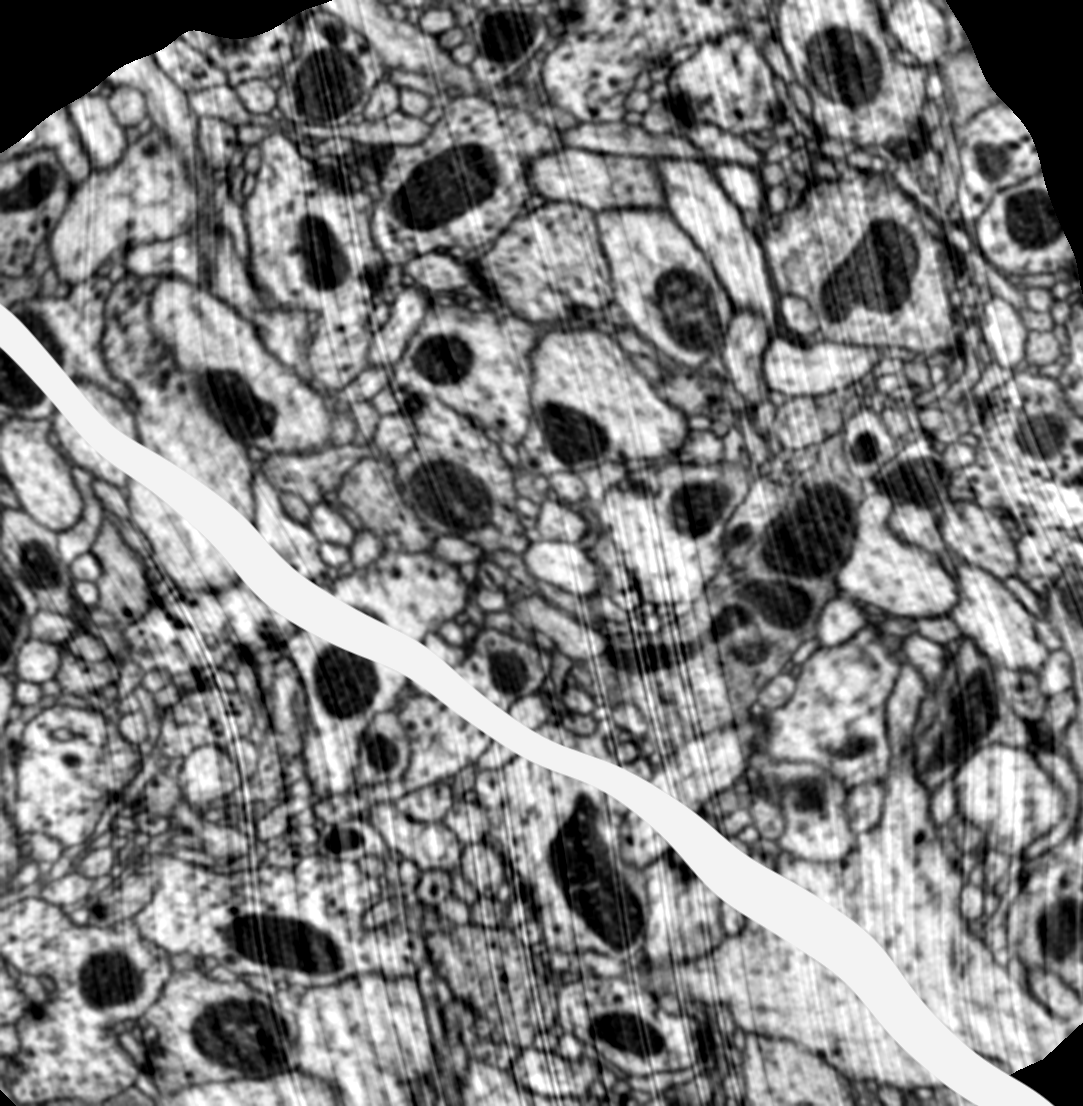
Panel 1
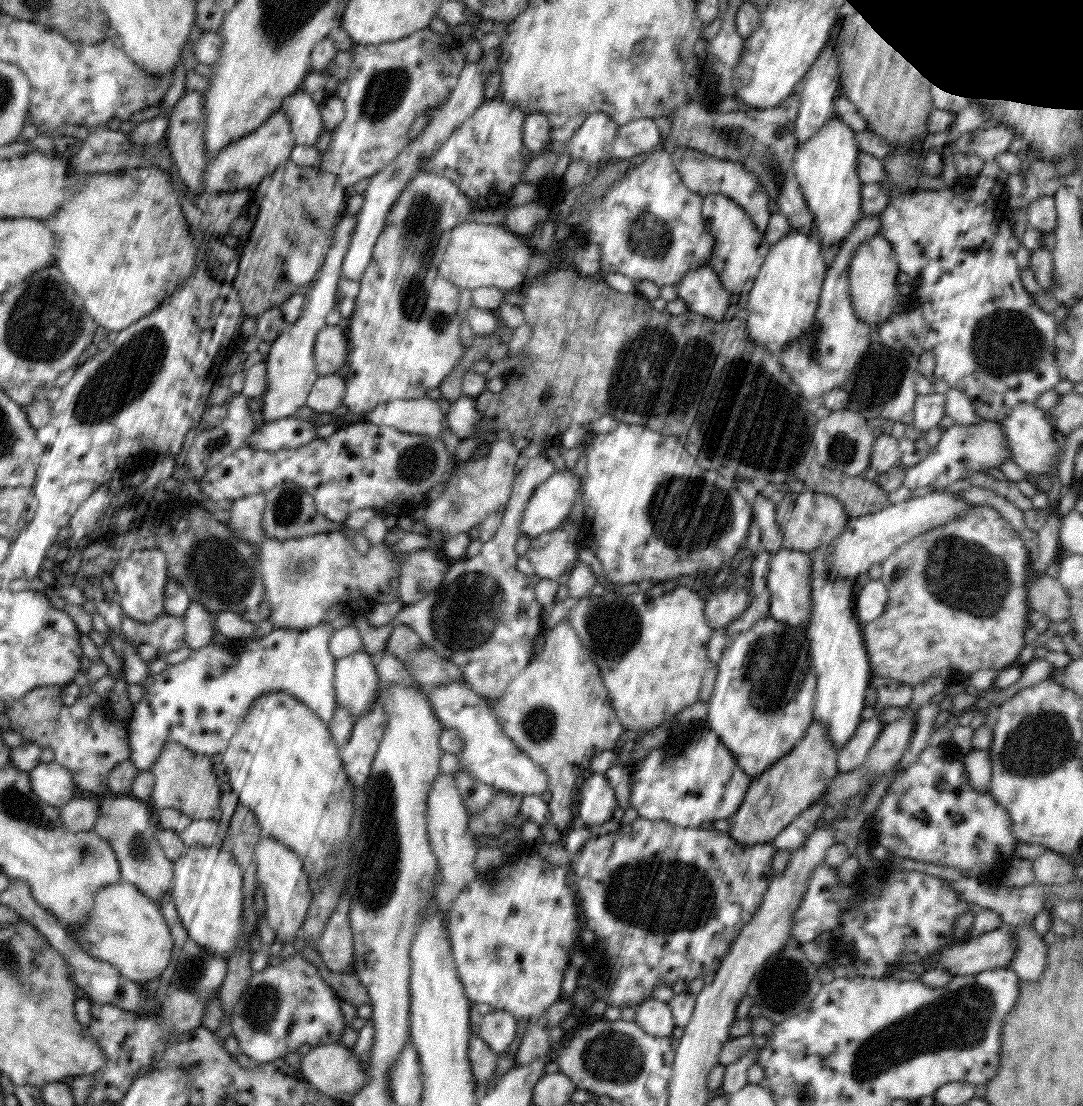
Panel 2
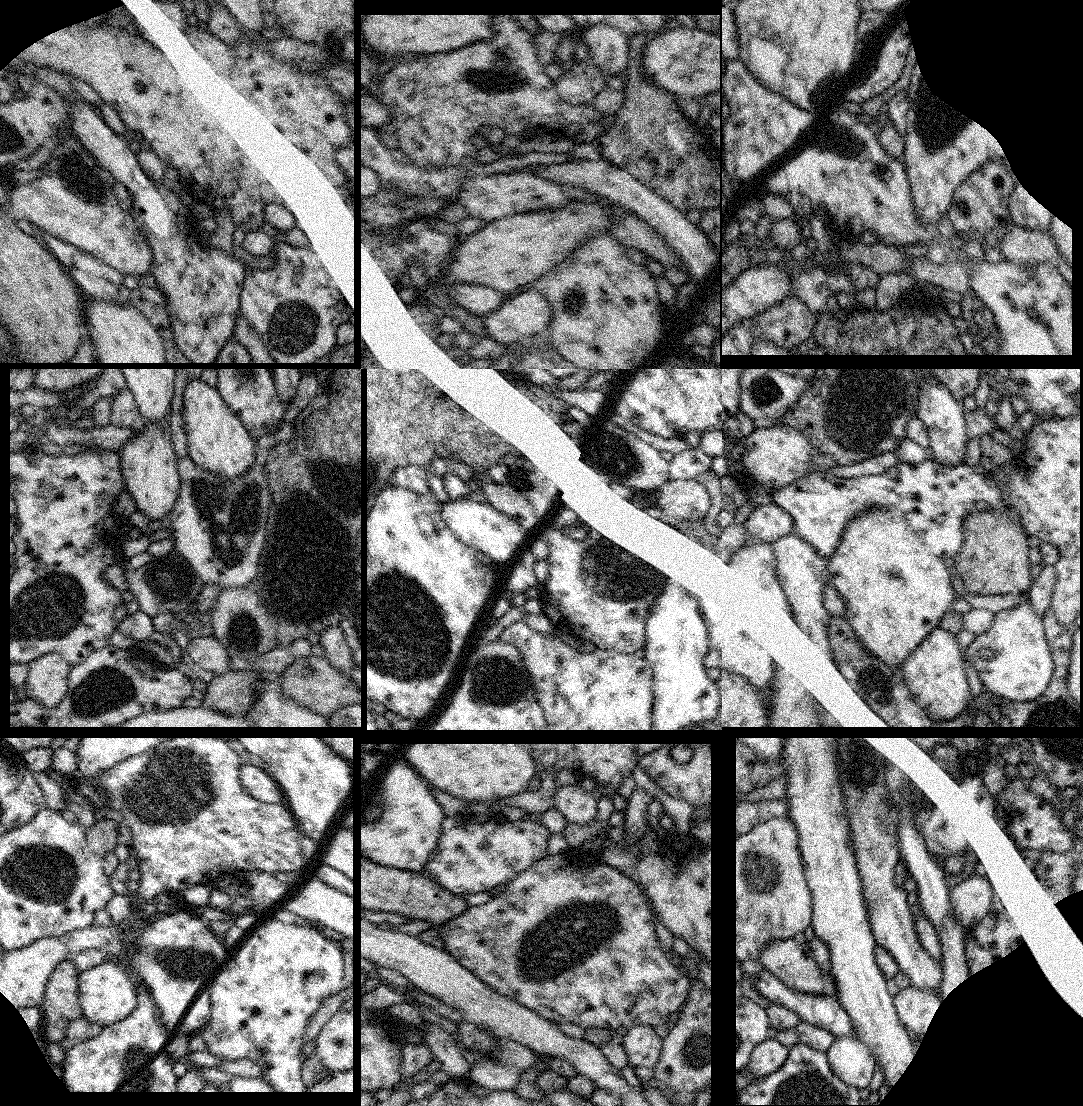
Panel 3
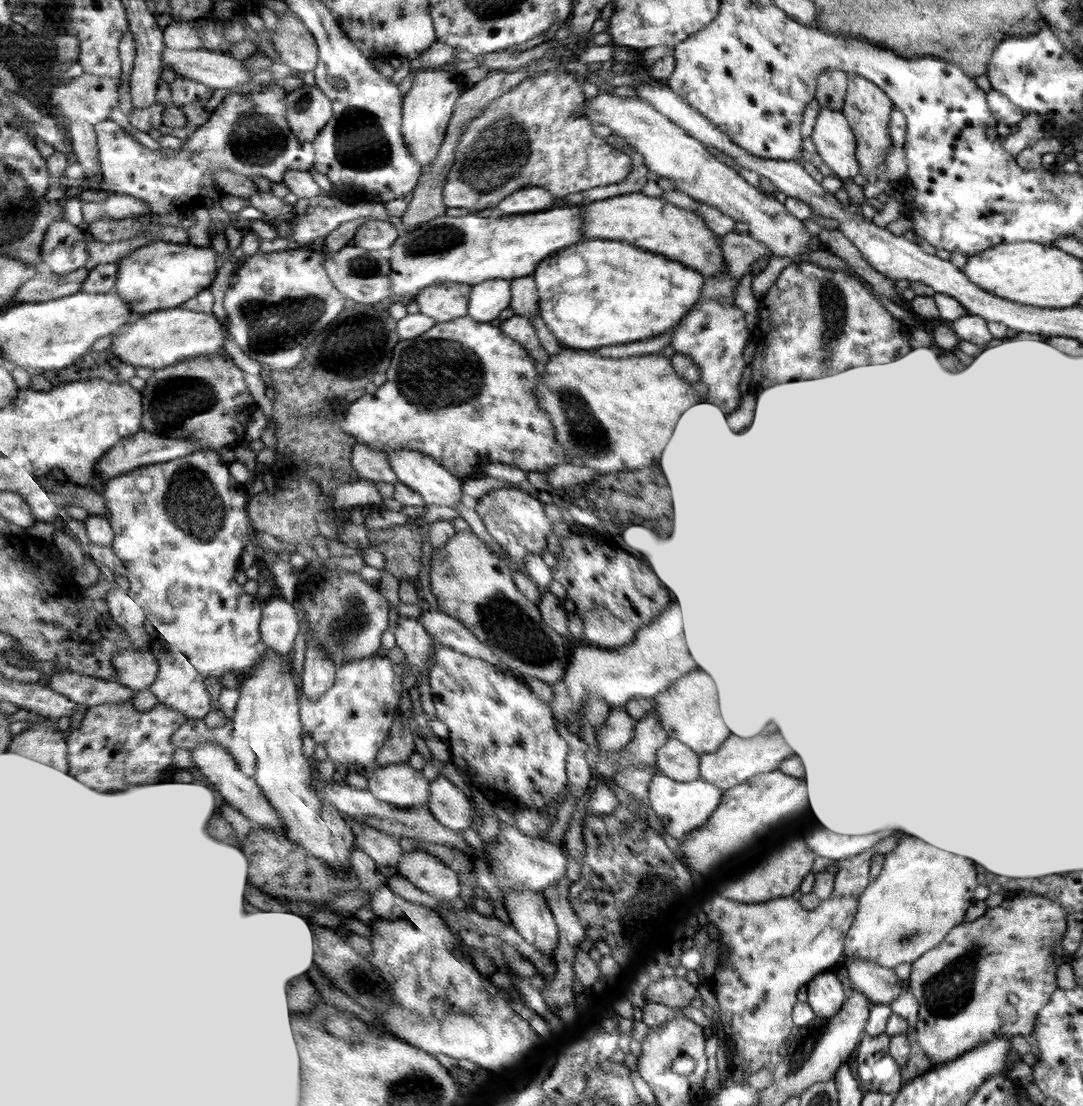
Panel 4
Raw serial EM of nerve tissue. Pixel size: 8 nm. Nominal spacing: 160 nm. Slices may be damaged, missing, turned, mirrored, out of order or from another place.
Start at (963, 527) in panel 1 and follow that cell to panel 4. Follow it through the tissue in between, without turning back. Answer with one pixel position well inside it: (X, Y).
(156, 276)

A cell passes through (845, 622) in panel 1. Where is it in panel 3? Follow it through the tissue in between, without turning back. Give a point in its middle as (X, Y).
(287, 376)

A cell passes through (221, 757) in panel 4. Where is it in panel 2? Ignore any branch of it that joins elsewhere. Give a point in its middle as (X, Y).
(290, 374)

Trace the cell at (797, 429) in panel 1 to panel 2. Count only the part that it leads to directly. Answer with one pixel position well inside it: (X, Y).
(807, 523)

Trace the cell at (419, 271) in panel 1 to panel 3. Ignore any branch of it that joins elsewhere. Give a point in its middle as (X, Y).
(577, 804)

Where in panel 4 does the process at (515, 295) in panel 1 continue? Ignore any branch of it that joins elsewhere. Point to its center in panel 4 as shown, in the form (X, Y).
(713, 333)

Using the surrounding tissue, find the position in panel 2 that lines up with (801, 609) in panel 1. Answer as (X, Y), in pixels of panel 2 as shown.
(698, 346)

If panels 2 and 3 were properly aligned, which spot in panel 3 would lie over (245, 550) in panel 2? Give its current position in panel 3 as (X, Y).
(823, 405)

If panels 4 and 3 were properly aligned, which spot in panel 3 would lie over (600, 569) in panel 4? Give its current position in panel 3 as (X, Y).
(587, 601)

